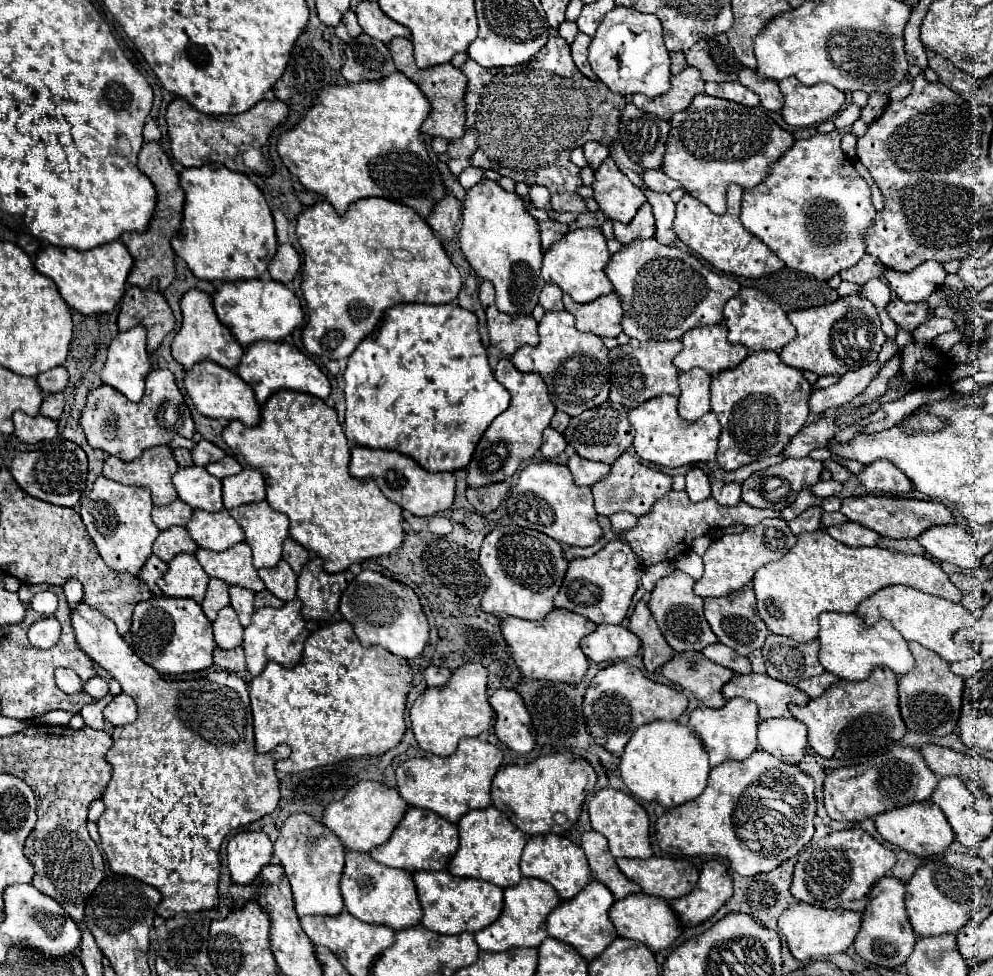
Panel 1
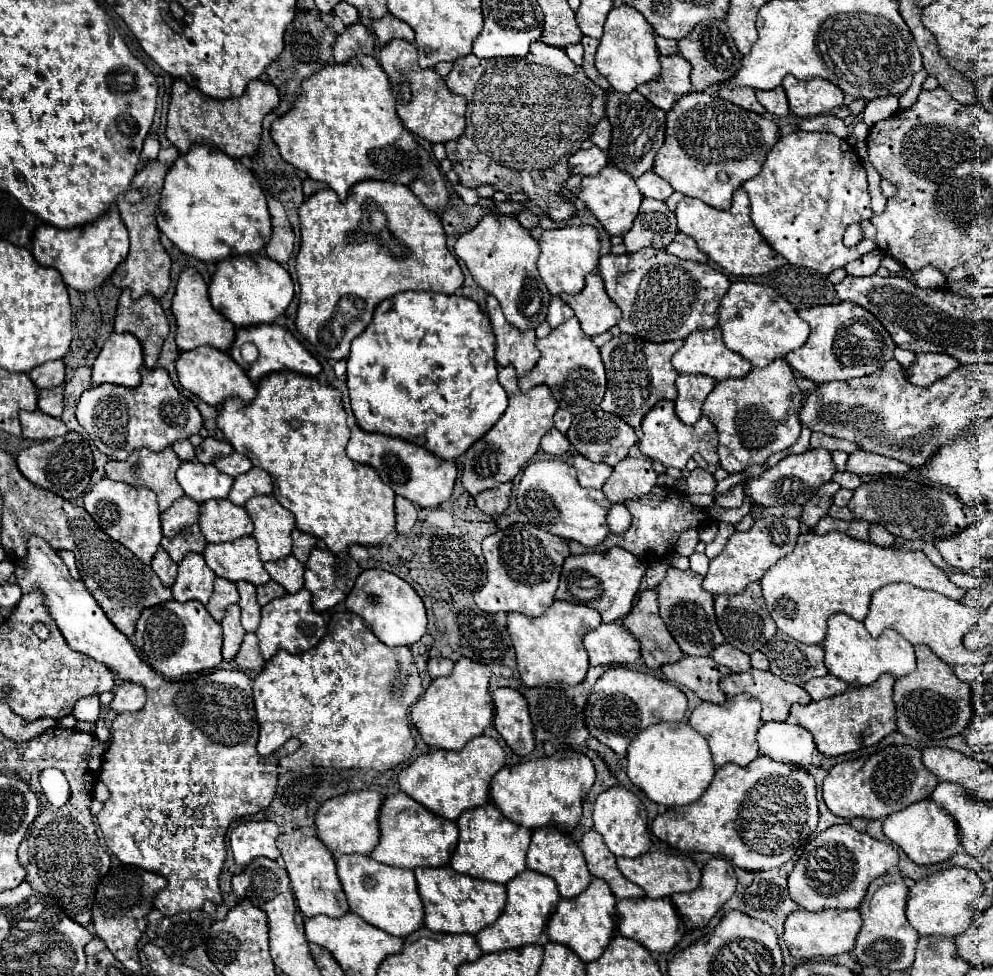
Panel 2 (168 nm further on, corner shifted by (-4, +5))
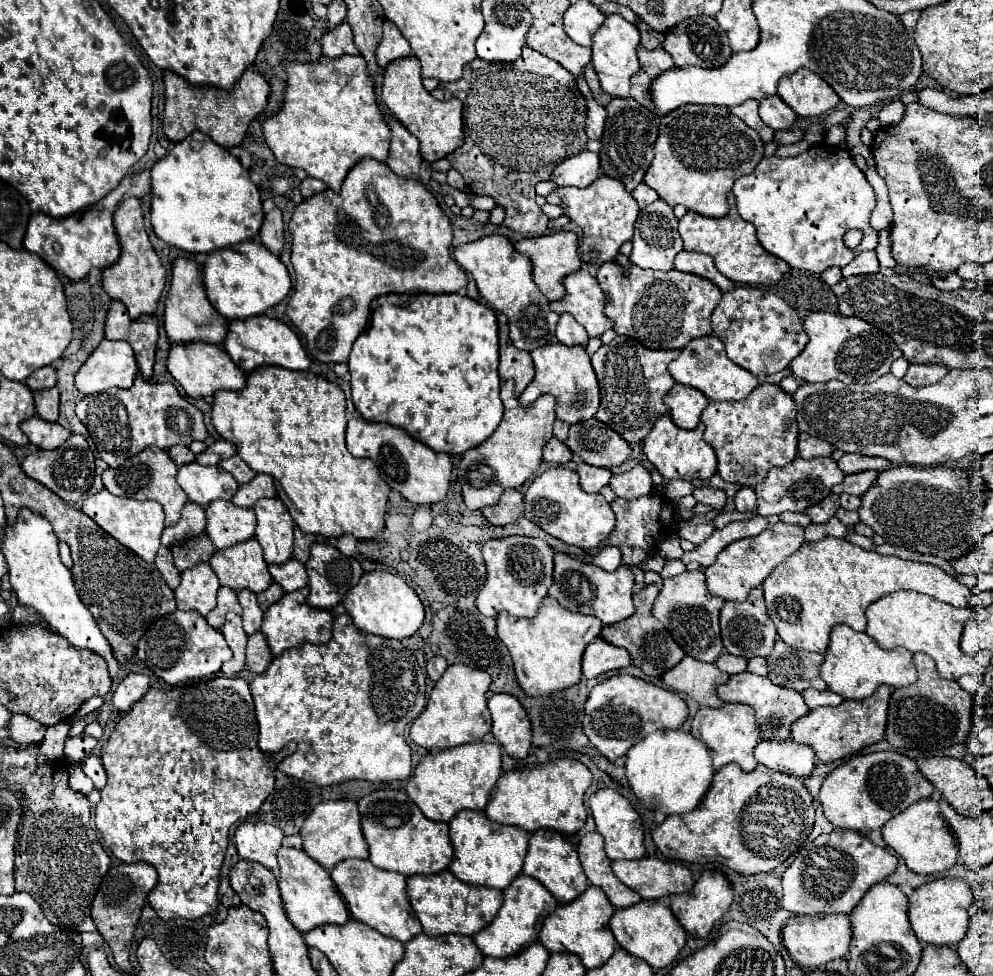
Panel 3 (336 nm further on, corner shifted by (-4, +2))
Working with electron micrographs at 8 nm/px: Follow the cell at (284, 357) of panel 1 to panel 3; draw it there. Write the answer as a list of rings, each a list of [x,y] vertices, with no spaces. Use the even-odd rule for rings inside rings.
[[[258,316],[258,318],[248,318],[246,322],[230,322],[228,336],[224,340],[226,352],[232,356],[232,360],[246,372],[250,374],[252,370],[260,366],[282,366],[288,370],[308,370],[312,360],[306,356],[298,336],[280,320]]]

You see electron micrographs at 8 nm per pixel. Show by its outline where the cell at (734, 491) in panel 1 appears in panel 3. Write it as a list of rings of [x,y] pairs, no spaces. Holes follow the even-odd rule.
[[[742,486],[736,496],[734,496],[734,506],[738,512],[750,512],[756,508],[756,494],[754,494],[754,488],[748,488],[748,486]]]

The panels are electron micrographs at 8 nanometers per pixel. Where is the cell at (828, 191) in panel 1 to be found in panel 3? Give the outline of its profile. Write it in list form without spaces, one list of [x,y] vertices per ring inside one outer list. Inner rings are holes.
[[[816,146],[808,152],[802,152],[792,158],[768,156],[758,162],[750,176],[742,176],[734,182],[734,196],[738,214],[756,226],[756,234],[760,244],[774,256],[782,258],[788,266],[808,272],[824,272],[832,266],[846,266],[854,256],[864,250],[876,250],[878,232],[870,226],[870,214],[876,206],[876,196],[872,186],[868,184],[862,170],[854,164],[852,156],[838,148]],[[850,228],[858,228],[864,232],[864,238],[858,248],[850,250],[844,246],[844,232]]]

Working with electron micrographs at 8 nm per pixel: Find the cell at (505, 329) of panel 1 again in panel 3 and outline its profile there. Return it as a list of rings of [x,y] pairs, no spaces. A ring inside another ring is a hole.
[[[496,314],[498,326],[500,326],[500,378],[508,380],[514,378],[516,382],[516,394],[520,396],[524,388],[534,378],[534,364],[528,352],[518,350],[510,338],[508,338],[508,318],[504,314]]]

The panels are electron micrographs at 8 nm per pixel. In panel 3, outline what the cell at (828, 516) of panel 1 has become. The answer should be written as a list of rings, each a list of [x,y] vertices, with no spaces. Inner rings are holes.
[[[838,508],[836,510],[836,518],[842,522],[842,524],[846,524],[846,526],[854,526],[854,524],[858,524],[860,520],[858,520],[858,512],[850,512],[850,510],[844,510],[844,508]]]

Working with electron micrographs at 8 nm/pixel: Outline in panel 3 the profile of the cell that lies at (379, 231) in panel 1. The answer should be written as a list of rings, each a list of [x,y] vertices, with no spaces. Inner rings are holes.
[[[366,158],[362,162],[358,162],[358,166],[354,166],[354,170],[350,170],[350,174],[344,180],[344,190],[340,194],[336,194],[334,190],[326,190],[320,194],[314,194],[312,198],[300,202],[292,214],[290,220],[290,230],[292,230],[292,266],[296,272],[296,284],[294,284],[294,294],[288,302],[288,318],[292,320],[292,324],[304,334],[306,338],[306,346],[308,352],[312,354],[312,358],[320,360],[320,362],[328,362],[328,364],[338,364],[338,362],[346,362],[348,354],[352,350],[354,340],[362,334],[362,330],[368,324],[368,316],[370,316],[370,304],[374,298],[382,296],[382,294],[420,294],[420,292],[428,292],[428,294],[454,294],[466,288],[468,278],[466,272],[450,258],[450,242],[452,242],[452,226],[448,216],[442,212],[442,208],[438,206],[436,198],[432,196],[432,192],[428,192],[428,188],[420,186],[420,182],[416,180],[404,180],[400,176],[396,176],[386,164],[382,162],[374,162],[372,158]],[[398,222],[408,222],[412,226],[410,236],[398,240],[396,236],[396,226]]]

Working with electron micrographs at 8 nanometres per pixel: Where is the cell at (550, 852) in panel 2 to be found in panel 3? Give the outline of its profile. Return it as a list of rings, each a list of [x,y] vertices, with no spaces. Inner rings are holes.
[[[538,830],[530,836],[530,846],[528,846],[528,854],[526,854],[522,872],[540,880],[560,904],[572,902],[588,888],[588,880],[582,870],[582,864],[578,860],[576,848],[562,834],[558,834],[554,830]]]

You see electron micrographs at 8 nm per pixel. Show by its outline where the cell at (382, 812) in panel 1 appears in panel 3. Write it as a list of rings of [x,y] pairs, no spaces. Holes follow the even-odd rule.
[[[330,800],[318,804],[302,824],[300,836],[304,840],[304,850],[314,860],[318,860],[326,870],[348,858],[362,858],[362,860],[368,858],[368,846],[362,834],[356,800]]]

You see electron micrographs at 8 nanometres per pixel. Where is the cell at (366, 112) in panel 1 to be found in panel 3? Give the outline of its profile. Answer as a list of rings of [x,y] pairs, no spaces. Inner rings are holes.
[[[324,56],[318,62],[286,64],[286,74],[288,88],[284,94],[284,106],[276,116],[262,124],[264,140],[280,164],[302,168],[308,176],[326,182],[334,192],[338,192],[350,168],[354,168],[360,160],[374,158],[378,162],[384,162],[388,158],[392,130],[374,98],[374,80],[368,74],[368,66],[362,56],[340,56],[338,60]]]

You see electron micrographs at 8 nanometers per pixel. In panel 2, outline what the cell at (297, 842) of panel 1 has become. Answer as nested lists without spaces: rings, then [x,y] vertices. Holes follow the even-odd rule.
[[[294,829],[292,833],[284,833],[278,837],[278,849],[286,863],[292,891],[294,891],[298,909],[304,915],[304,919],[316,917],[320,913],[328,917],[342,917],[348,913],[348,903],[346,903],[346,895],[340,885],[340,879],[336,875],[334,857],[316,835],[308,837],[300,829]]]

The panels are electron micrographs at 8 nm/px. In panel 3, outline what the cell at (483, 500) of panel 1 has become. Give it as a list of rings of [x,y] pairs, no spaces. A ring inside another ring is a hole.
[[[510,488],[510,490],[504,490],[498,504],[482,508],[482,514],[486,516],[486,520],[490,524],[502,526],[502,524],[510,524],[518,518],[518,506],[522,506],[522,494],[514,488]]]

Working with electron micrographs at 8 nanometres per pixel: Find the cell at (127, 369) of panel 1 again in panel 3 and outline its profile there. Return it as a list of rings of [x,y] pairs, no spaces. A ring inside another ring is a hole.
[[[102,340],[76,374],[76,388],[82,394],[104,392],[112,386],[130,388],[138,366],[134,350],[128,342]]]

